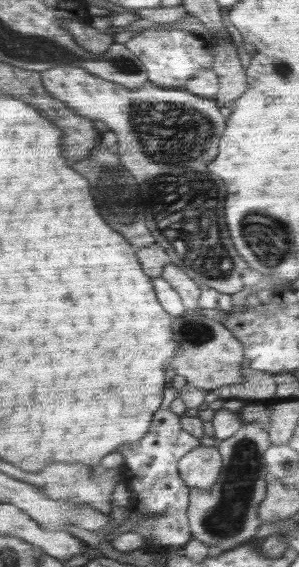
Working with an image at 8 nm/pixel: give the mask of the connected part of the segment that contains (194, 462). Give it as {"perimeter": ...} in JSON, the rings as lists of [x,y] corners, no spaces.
{"perimeter":[[[199,445],[179,458],[178,470],[190,489],[208,489],[219,477],[222,457],[215,446]]]}

